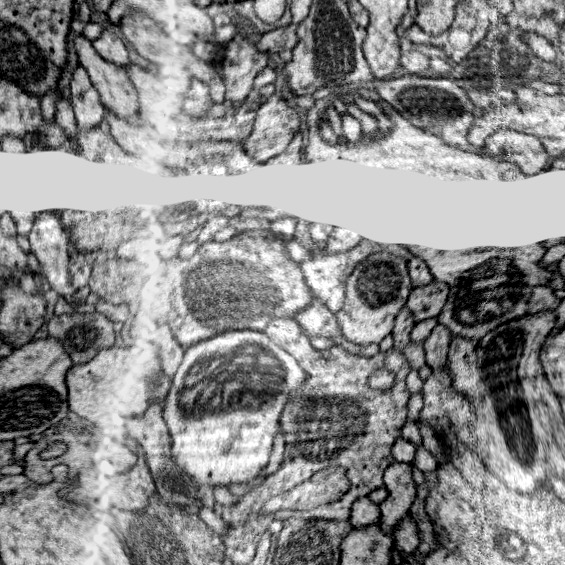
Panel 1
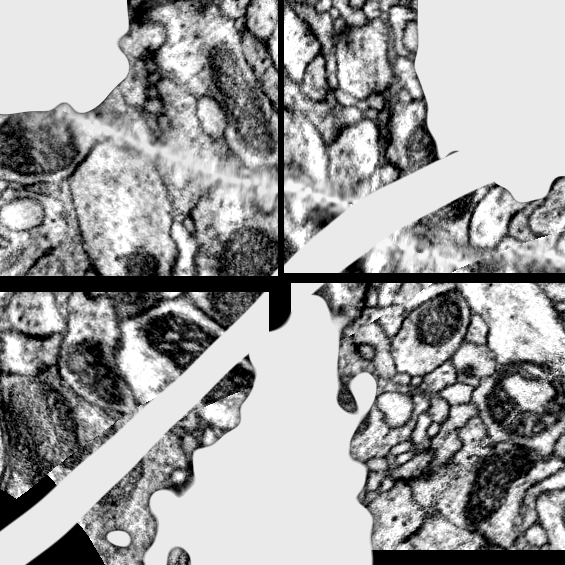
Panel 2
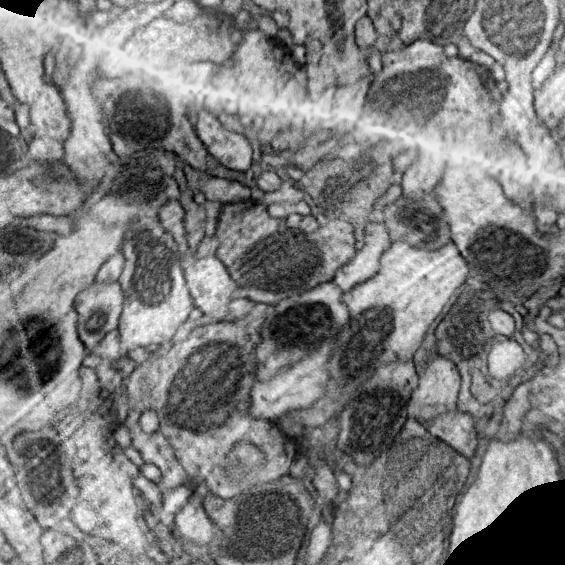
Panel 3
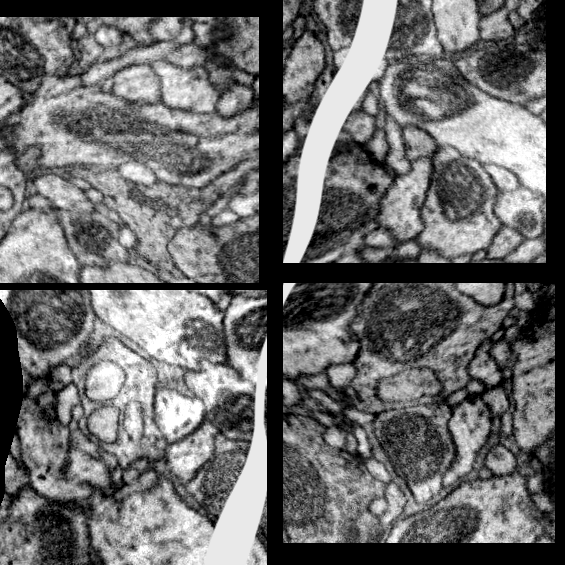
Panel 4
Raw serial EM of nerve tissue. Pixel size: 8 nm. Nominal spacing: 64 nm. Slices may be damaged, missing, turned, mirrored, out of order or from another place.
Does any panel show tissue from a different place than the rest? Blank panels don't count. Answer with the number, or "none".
none

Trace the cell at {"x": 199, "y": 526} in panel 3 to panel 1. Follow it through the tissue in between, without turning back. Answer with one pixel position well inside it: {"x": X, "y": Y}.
{"x": 367, "y": 551}

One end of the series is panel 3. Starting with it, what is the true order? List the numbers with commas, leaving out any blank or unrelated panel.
3, 4, 2, 1

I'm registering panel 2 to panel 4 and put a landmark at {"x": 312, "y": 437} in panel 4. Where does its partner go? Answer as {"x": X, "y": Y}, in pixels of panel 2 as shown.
{"x": 168, "y": 461}

